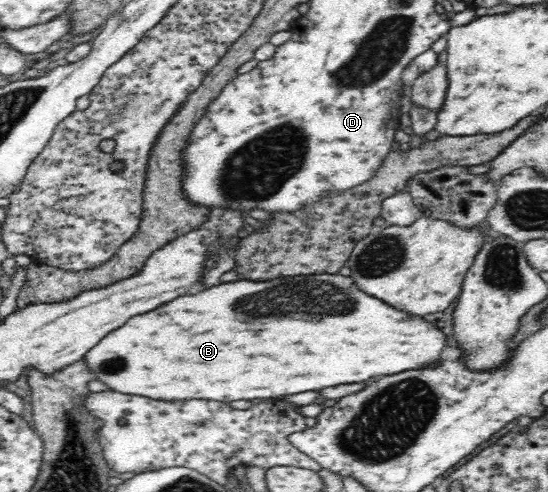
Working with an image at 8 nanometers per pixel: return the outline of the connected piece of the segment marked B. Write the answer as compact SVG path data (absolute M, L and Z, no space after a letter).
M321 273L321 275L299 275L295 277L279 277L273 281L233 281L225 285L217 285L211 289L201 291L199 295L185 295L173 299L159 309L153 309L145 315L137 315L129 319L123 327L109 333L96 347L93 347L84 357L97 375L97 381L107 383L111 389L121 393L137 393L145 397L165 397L165 399L211 399L211 401L253 401L253 399L277 399L283 395L295 395L303 391L319 391L323 387L335 385L351 385L351 383L365 383L373 377L395 375L403 371L415 372L421 369L436 369L441 365L441 353L447 335L431 321L427 321L423 314L411 314L403 309L397 309L389 302L381 301L373 295L367 295L359 289L359 284L351 276L340 274Z

